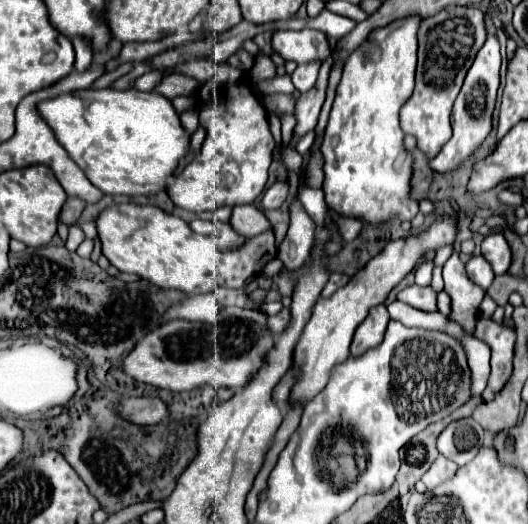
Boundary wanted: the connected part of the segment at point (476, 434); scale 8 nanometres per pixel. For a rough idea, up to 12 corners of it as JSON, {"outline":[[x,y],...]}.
{"outline":[[473,418],[451,422],[437,436],[441,456],[465,466],[483,444]]}

